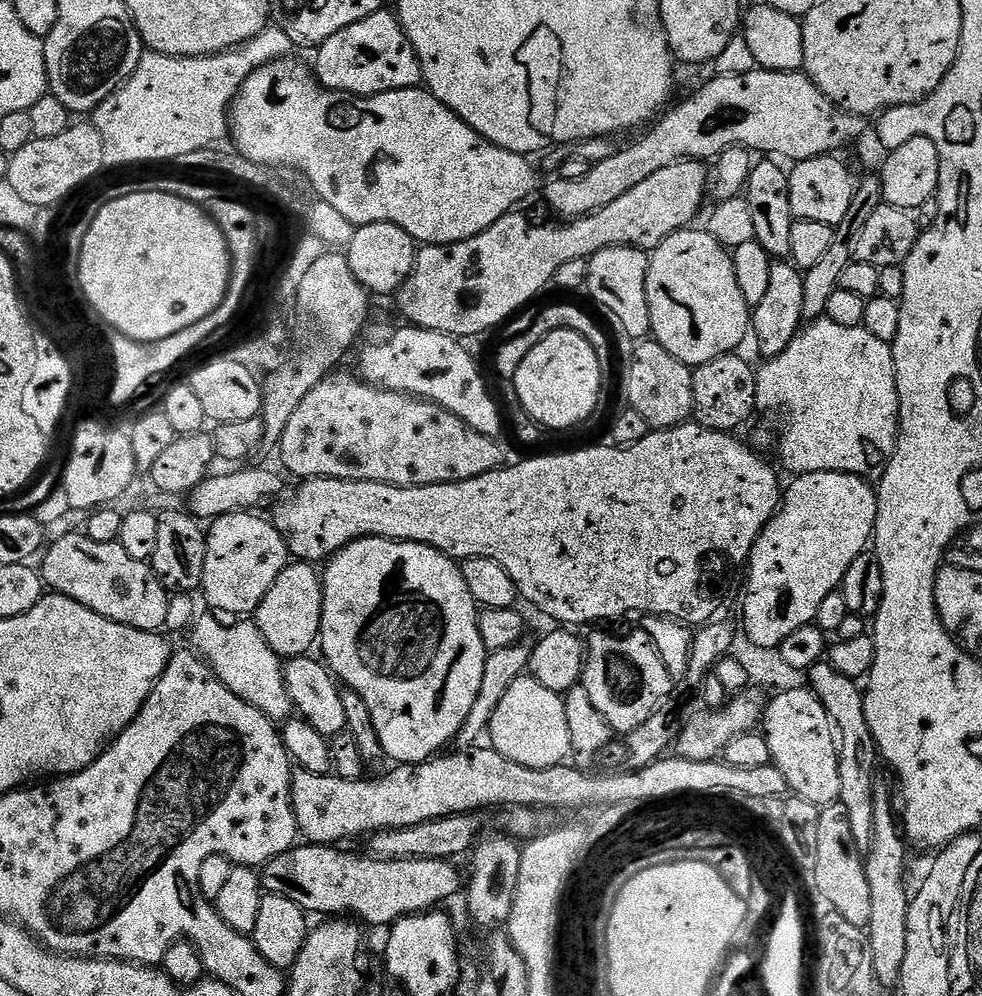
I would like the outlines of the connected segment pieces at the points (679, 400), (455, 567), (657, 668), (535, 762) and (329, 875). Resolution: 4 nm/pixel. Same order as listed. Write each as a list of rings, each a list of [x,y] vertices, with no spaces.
[[[649,338],[633,348],[636,349],[632,352],[632,361],[629,362],[628,369],[625,372],[623,369],[622,372],[622,388],[624,384],[627,407],[642,414],[652,430],[667,430],[689,423],[694,406],[693,369],[678,362],[678,358],[657,344],[655,339]]]
[[[367,536],[350,542],[328,560],[322,568],[322,581],[324,605],[321,608],[318,648],[324,651],[323,659],[333,677],[342,682],[343,687],[352,688],[362,698],[362,702],[366,702],[366,707],[370,709],[370,718],[374,718],[374,730],[378,730],[378,742],[382,742],[385,757],[389,761],[396,760],[394,762],[397,765],[417,766],[443,753],[447,749],[444,747],[455,741],[466,718],[470,718],[470,709],[478,699],[478,690],[482,686],[482,670],[486,670],[486,658],[489,654],[488,647],[482,642],[478,605],[470,594],[470,586],[466,586],[466,578],[462,578],[460,564],[451,556],[425,544]]]
[[[642,630],[629,636],[596,632],[586,640],[582,687],[590,694],[594,710],[611,726],[613,733],[627,734],[642,726],[661,704],[673,695],[674,682],[658,658],[658,650]]]
[[[531,674],[519,676],[506,690],[494,718],[490,718],[487,739],[490,747],[510,762],[530,768],[558,767],[572,756],[570,726],[566,723],[564,696],[546,690]]]
[[[307,842],[301,843],[299,846],[286,850],[285,852],[277,852],[271,857],[272,860],[260,872],[260,887],[265,893],[281,896],[282,898],[290,898],[290,902],[294,902],[299,908],[303,908],[309,914],[324,916],[320,918],[340,918],[347,914],[352,918],[359,918],[365,925],[368,924],[385,924],[391,926],[404,916],[419,916],[425,912],[433,911],[443,900],[448,900],[451,896],[461,895],[462,892],[462,876],[460,880],[460,872],[455,868],[455,863],[452,860],[378,860],[371,855],[355,856],[352,852],[339,852],[341,849],[336,846],[329,846],[326,844],[309,844]]]

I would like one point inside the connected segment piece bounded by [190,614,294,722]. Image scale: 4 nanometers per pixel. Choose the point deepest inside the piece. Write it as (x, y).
(239, 655)

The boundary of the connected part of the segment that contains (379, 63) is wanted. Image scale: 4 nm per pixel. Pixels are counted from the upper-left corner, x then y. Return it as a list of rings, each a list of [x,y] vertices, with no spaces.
[[[381,10],[370,14],[370,18],[362,18],[362,22],[354,22],[354,26],[346,26],[346,30],[338,30],[334,38],[326,38],[320,47],[315,49],[316,68],[314,75],[323,88],[331,92],[342,92],[351,98],[354,96],[373,96],[390,90],[414,88],[421,83],[420,63],[418,54],[405,34],[404,27],[400,24],[400,17],[395,11]]]

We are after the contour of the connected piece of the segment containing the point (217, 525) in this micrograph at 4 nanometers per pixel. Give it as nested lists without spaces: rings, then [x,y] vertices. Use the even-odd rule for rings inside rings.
[[[252,510],[228,513],[211,521],[207,529],[208,545],[206,546],[206,570],[202,591],[208,599],[209,609],[217,613],[229,612],[229,617],[244,618],[247,614],[255,613],[256,608],[265,598],[267,591],[274,585],[275,579],[282,574],[290,563],[288,544],[282,538],[282,534],[276,529],[271,519],[255,516]]]

